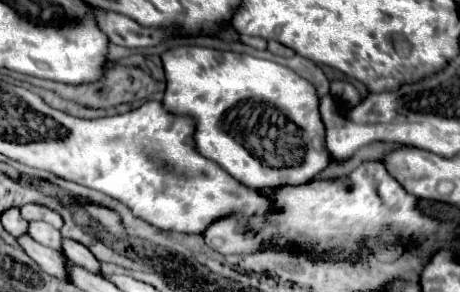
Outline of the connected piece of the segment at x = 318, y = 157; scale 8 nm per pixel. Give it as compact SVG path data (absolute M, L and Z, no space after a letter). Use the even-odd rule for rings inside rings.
M176 45L162 53L162 67L166 75L166 91L162 105L174 115L188 115L194 125L196 151L220 165L228 175L252 189L268 189L274 185L300 185L312 181L330 163L330 153L324 141L324 125L318 113L318 93L314 85L288 67L242 55L234 51L220 51L202 45ZM250 151L264 151L276 155L278 167L268 167Z

